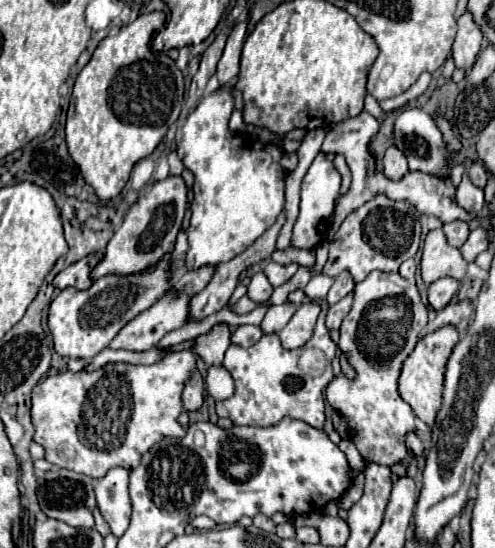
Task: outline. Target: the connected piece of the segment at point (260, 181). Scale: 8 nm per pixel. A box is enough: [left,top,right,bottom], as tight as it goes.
[176,87,284,269]

